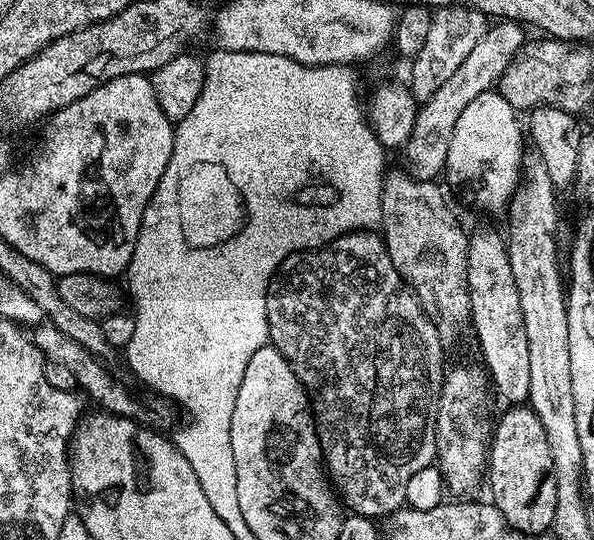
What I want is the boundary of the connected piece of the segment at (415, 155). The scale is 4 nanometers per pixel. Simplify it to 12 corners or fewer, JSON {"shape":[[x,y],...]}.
{"shape":[[489,24],[462,67],[417,108],[402,150],[419,181],[444,173],[466,103],[499,82],[525,26]]}

